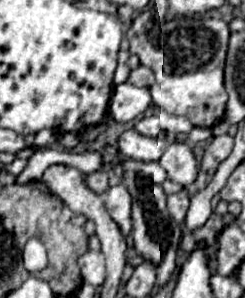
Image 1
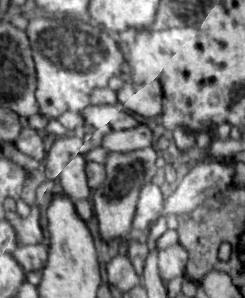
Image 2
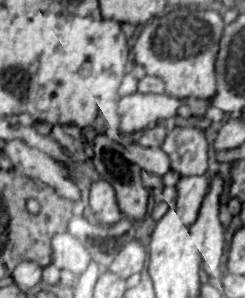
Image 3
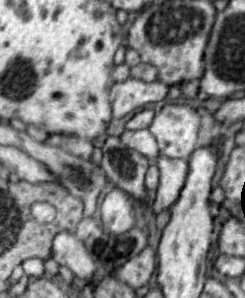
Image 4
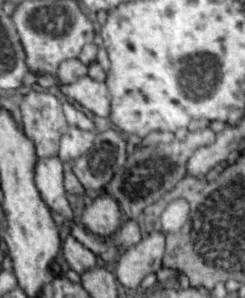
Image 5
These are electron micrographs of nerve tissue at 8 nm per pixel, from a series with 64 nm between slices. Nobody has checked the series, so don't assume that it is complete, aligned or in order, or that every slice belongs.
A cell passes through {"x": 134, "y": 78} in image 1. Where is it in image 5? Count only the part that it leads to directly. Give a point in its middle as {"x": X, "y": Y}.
{"x": 67, "y": 73}

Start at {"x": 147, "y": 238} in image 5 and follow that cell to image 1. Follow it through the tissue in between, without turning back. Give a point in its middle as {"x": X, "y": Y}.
{"x": 91, "y": 263}

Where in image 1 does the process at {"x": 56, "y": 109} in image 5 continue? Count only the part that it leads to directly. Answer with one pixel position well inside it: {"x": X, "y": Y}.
{"x": 178, "y": 160}

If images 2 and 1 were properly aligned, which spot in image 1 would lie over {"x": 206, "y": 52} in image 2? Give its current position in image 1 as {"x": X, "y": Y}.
{"x": 73, "y": 55}

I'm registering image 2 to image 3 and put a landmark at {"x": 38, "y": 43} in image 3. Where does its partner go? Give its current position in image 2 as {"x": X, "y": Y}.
{"x": 223, "y": 54}

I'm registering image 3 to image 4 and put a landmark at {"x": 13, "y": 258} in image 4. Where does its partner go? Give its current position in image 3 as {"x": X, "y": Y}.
{"x": 10, "y": 262}

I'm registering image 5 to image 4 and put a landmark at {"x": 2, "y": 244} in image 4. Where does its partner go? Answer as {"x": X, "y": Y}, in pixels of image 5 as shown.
{"x": 208, "y": 252}

